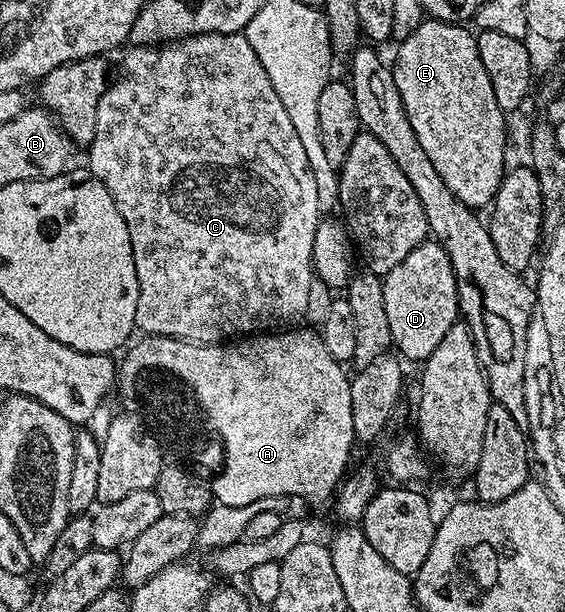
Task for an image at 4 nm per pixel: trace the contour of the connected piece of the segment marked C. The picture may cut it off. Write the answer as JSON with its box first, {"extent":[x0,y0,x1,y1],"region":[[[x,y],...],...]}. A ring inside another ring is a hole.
{"extent":[87,33,319,344],"region":[[[239,33],[201,34],[197,38],[166,45],[156,52],[145,48],[130,51],[125,58],[125,78],[119,79],[114,86],[112,83],[99,100],[93,140],[87,147],[87,170],[104,184],[107,192],[111,192],[131,236],[131,252],[139,280],[136,329],[145,336],[154,334],[184,342],[221,344],[234,336],[257,336],[262,332],[280,332],[292,327],[296,318],[304,316],[309,306],[309,293],[315,285],[312,241],[319,221],[317,185],[299,136],[295,136],[295,128],[279,96],[275,96],[275,88],[259,64],[255,50],[244,33]]]}

